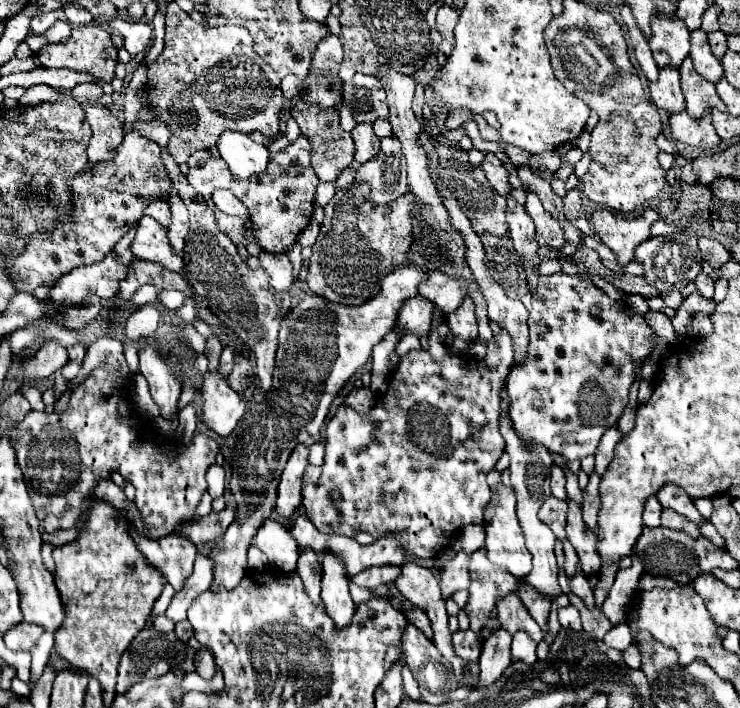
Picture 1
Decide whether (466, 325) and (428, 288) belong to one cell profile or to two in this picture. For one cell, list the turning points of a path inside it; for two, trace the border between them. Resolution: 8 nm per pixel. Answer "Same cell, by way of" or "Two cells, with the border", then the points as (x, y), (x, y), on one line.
Two cells, with the border (444, 316), (451, 314), (454, 310), (457, 310), (460, 307), (460, 304), (464, 301), (464, 298), (466, 296)

